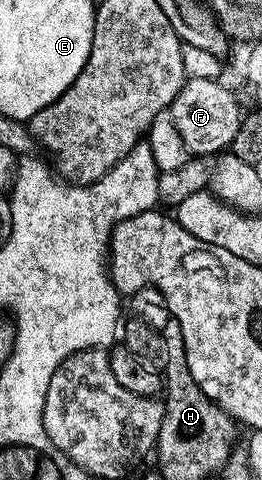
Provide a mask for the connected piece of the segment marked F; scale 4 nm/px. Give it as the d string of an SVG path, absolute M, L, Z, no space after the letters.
M187 77L186 83L170 106L174 128L191 155L214 156L225 151L236 136L236 128L240 128L244 110L238 107L237 96L221 84L218 80Z

